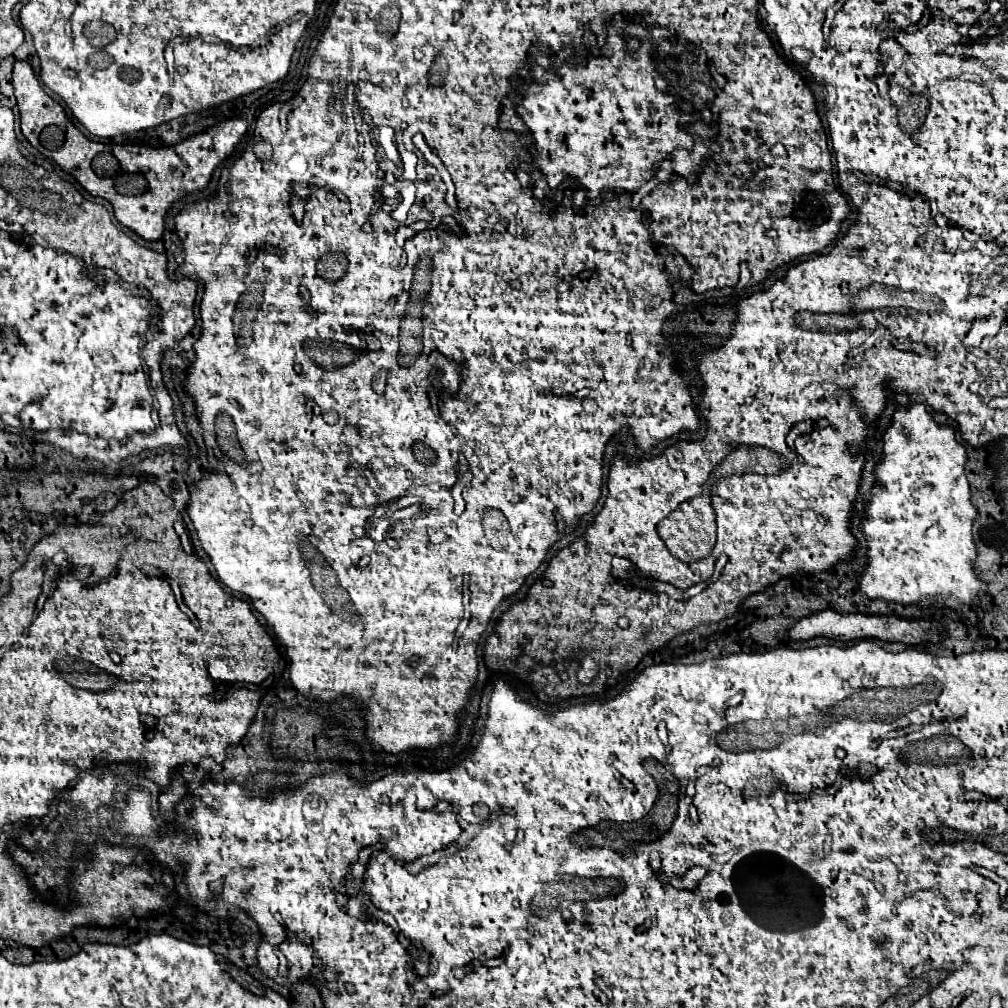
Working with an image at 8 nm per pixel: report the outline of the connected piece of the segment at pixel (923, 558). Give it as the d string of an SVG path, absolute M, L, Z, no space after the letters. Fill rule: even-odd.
M914 404L910 408L898 408L896 410L892 426L884 434L884 458L882 458L882 462L874 470L878 482L872 488L872 502L868 504L866 518L862 520L864 536L866 536L866 542L868 542L868 556L870 556L870 560L868 560L868 566L864 570L864 576L858 578L858 584L860 584L860 590L868 598L886 598L886 600L898 602L898 604L914 604L922 596L938 596L938 594L940 596L954 596L954 598L958 598L962 602L972 602L976 598L986 598L988 596L986 584L976 576L974 566L972 566L972 560L976 558L976 546L974 546L974 540L972 540L972 522L978 516L978 512L976 512L976 508L970 502L970 484L968 484L968 480L964 476L964 464L966 464L966 450L964 450L964 446L960 446L956 442L954 430L948 428L948 426L938 426L934 422L934 418L930 416L930 412L926 410L926 406Z

